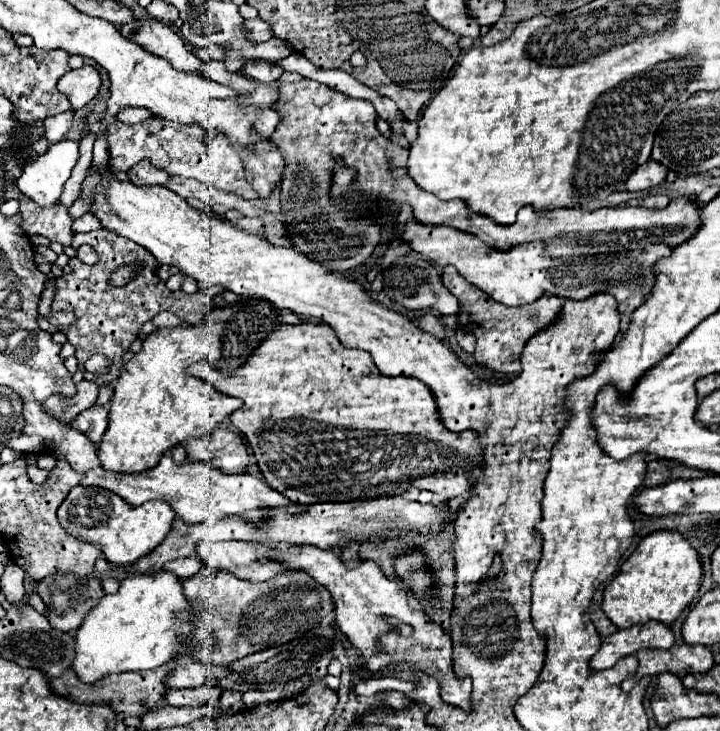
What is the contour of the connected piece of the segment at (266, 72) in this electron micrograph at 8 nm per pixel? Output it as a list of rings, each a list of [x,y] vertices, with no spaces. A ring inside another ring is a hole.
[[[250,61],[246,63],[238,73],[248,77],[248,79],[254,79],[254,81],[262,81],[262,83],[270,83],[270,81],[276,81],[280,75],[282,75],[282,67],[276,65],[276,63],[268,63],[268,61]]]

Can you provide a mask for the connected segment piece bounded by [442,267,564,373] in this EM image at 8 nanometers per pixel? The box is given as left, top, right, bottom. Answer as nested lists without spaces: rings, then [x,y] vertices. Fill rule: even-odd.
[[[444,267],[442,283],[460,301],[460,307],[462,307],[462,311],[458,313],[460,327],[468,329],[468,331],[478,329],[478,333],[472,333],[476,337],[474,359],[500,373],[520,373],[520,355],[522,355],[524,345],[528,343],[528,339],[532,335],[554,325],[556,319],[560,317],[562,305],[564,305],[564,299],[558,299],[554,295],[542,295],[532,305],[518,307],[518,309],[506,307],[506,305],[490,299],[484,291],[480,291],[472,283],[468,283],[454,267]],[[480,327],[486,327],[486,333],[480,333]]]

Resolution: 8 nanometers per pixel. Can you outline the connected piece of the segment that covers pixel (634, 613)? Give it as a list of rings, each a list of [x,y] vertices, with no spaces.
[[[654,531],[638,543],[620,573],[606,585],[602,611],[620,629],[648,621],[670,625],[692,603],[700,581],[702,565],[696,549],[678,531]]]

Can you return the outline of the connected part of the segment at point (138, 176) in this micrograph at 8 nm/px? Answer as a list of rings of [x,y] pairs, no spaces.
[[[142,159],[134,167],[130,167],[128,177],[132,183],[138,183],[138,185],[166,185],[170,179],[166,171],[152,167],[148,159]]]

